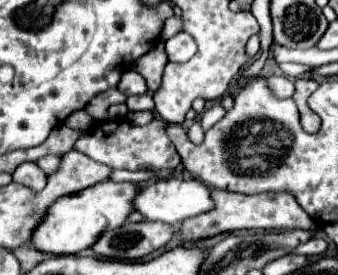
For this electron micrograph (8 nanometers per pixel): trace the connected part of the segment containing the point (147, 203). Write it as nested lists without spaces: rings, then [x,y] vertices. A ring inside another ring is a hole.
[[[165,178],[165,180],[155,180],[141,188],[137,196],[133,198],[133,210],[141,212],[145,220],[159,220],[171,226],[177,226],[181,220],[203,214],[213,208],[213,200],[209,196],[209,188],[199,182],[199,180],[183,180],[183,178]]]

